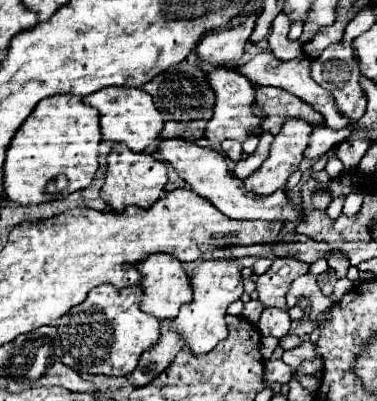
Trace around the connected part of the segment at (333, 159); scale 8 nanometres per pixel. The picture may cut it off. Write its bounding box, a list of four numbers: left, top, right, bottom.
[325,149,344,178]

